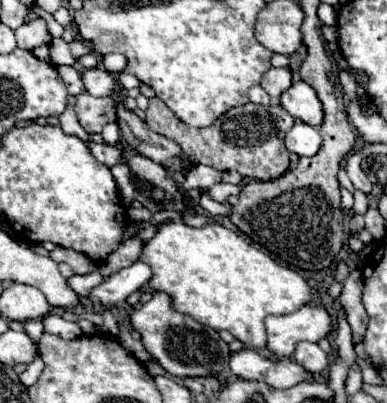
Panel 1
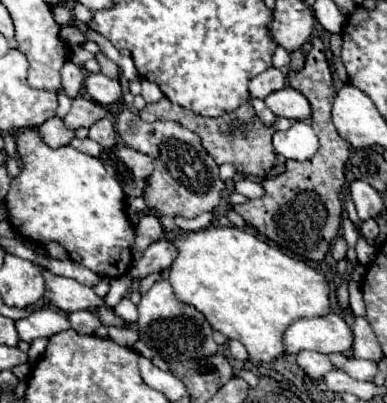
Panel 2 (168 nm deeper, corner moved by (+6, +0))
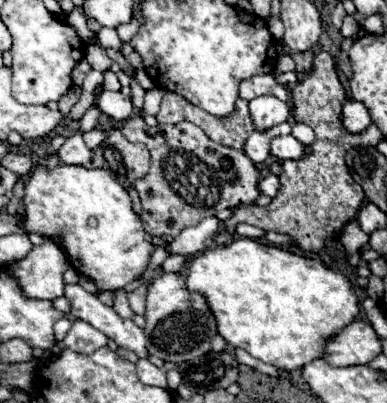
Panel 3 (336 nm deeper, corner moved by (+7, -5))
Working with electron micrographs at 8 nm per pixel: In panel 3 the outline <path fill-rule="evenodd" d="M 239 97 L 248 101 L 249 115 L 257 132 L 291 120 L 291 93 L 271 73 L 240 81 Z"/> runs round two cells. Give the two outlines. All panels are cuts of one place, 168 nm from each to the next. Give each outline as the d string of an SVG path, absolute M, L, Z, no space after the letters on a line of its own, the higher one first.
M271 73L251 76L240 81L239 97L243 100L250 101L265 95L274 96L286 103L290 103L291 99L290 90L277 83Z
M260 96L248 101L249 115L257 132L267 132L273 126L291 120L290 103L274 96Z

